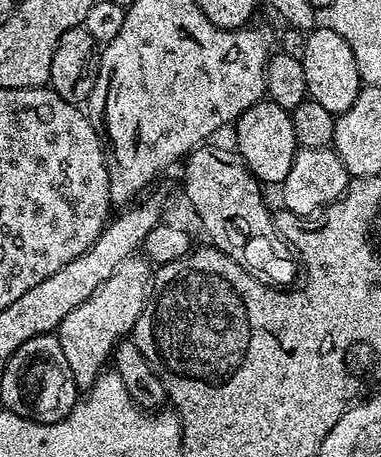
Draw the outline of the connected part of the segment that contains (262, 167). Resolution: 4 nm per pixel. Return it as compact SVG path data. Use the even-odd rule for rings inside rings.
M264 98L249 106L249 110L239 116L233 125L233 131L236 144L234 147L243 163L247 165L248 172L252 172L256 180L264 185L282 185L285 174L289 174L289 166L293 166L297 151L291 112L277 106L277 102Z

